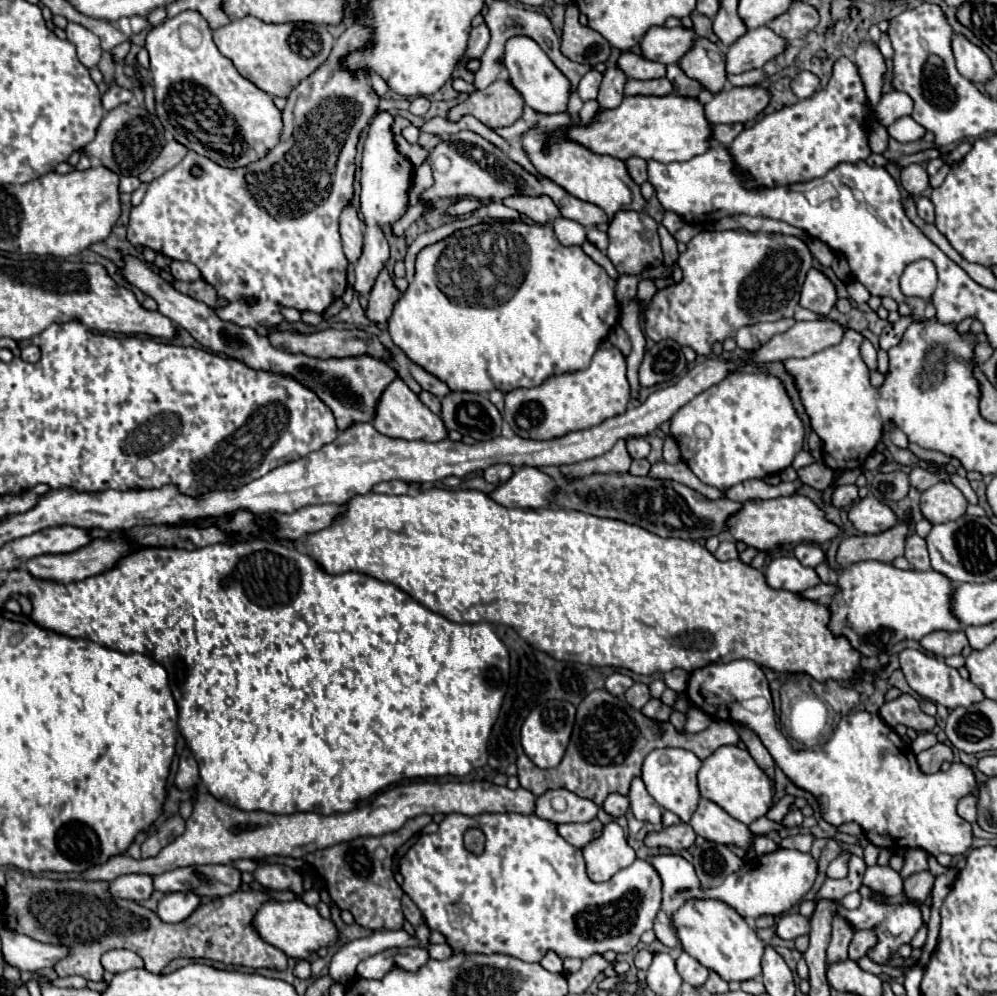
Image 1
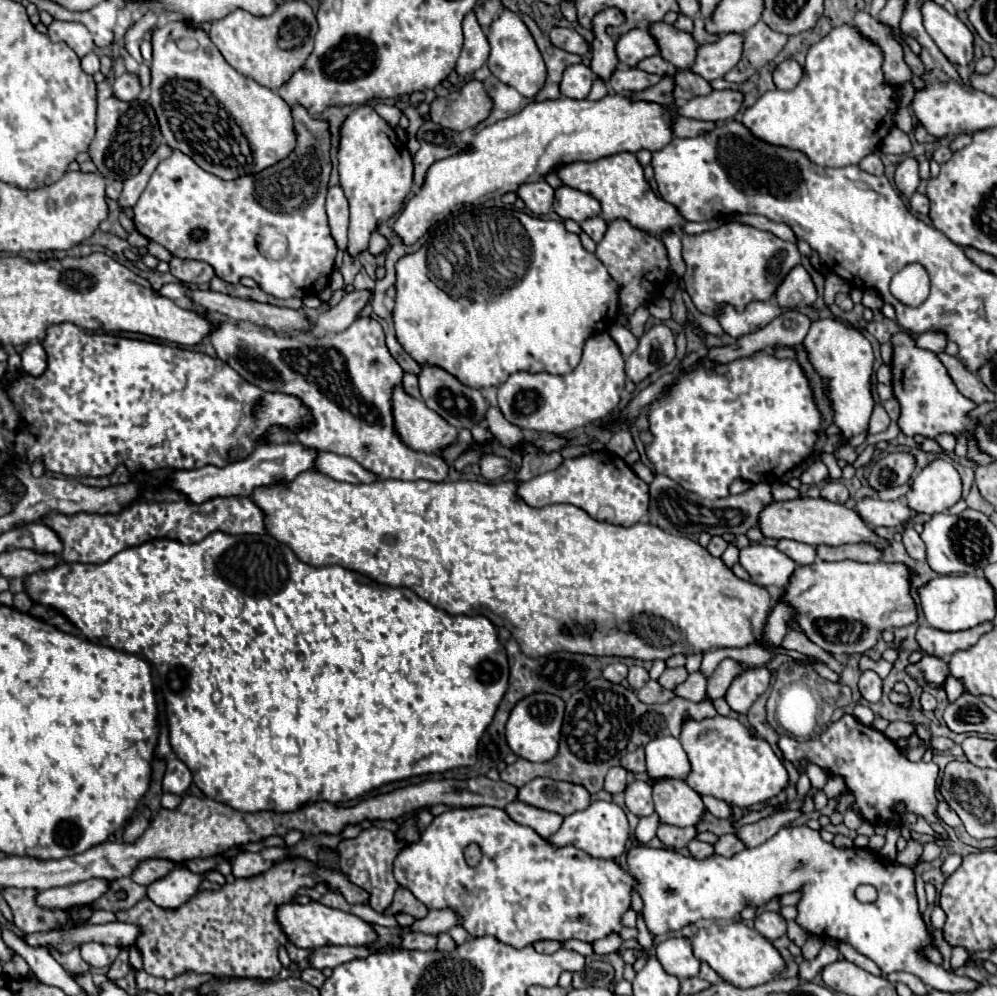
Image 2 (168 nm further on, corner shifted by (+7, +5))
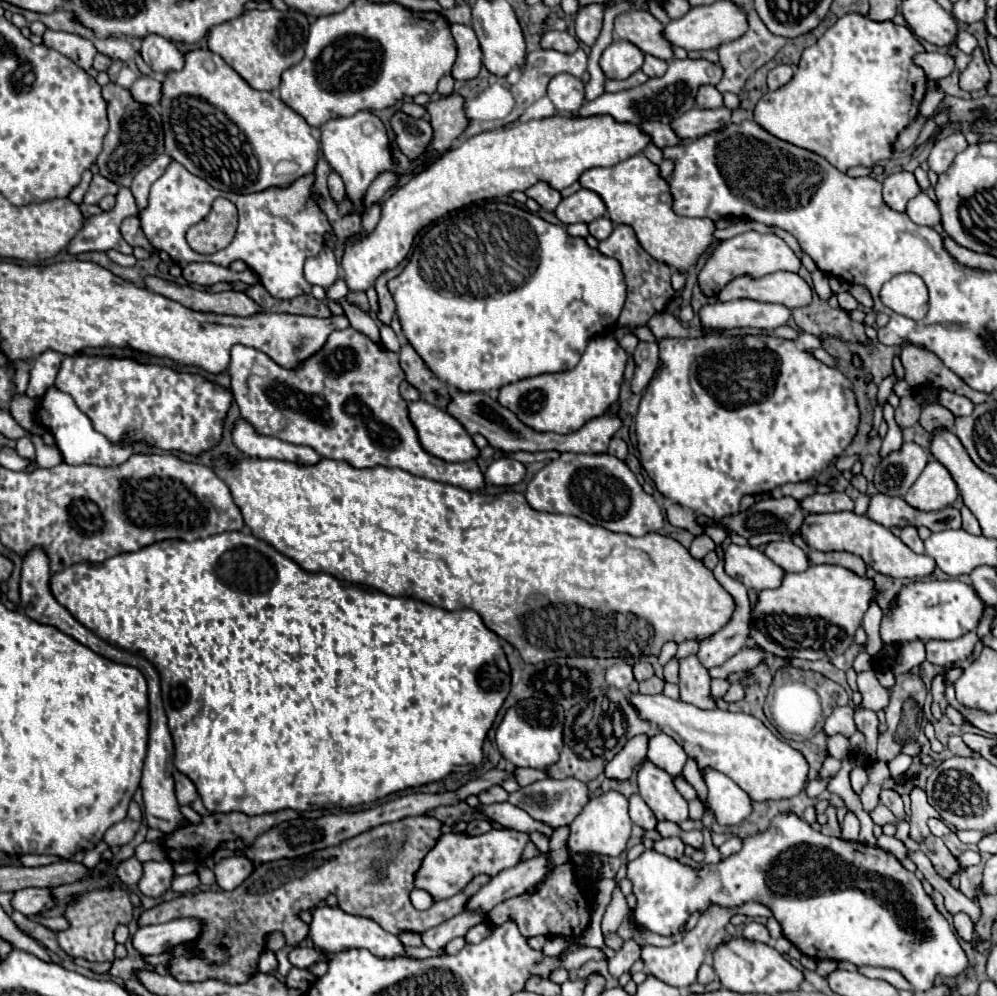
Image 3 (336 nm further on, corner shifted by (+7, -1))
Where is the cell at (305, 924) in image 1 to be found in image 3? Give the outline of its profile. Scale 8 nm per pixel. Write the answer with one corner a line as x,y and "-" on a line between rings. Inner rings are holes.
318,906
318,908
312,910
312,922
308,926
308,938
314,942
316,948
320,948
322,952
332,952
332,954
338,954
338,952
344,952
344,950
350,950
350,948
366,948
374,956
380,956
380,958
404,956
404,946
402,946
402,942
394,934
382,930
370,918
346,914
338,906
336,908

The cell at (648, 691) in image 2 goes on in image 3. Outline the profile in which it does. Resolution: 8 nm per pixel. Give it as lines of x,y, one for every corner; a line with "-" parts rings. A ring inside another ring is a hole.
658,676
640,682
640,694
662,694
662,690
664,690
664,680

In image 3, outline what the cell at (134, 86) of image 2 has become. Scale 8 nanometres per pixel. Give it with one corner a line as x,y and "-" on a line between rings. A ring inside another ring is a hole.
140,76
128,90
132,98
140,104
158,104
160,100
160,82
150,76

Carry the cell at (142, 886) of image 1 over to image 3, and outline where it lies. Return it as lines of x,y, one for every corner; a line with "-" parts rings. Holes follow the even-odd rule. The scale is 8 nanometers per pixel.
24,888
14,894
12,906
26,916
42,916
46,910
54,908
54,896
48,888

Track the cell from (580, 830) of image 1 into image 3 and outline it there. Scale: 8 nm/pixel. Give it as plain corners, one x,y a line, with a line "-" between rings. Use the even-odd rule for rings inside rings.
500,802
500,804
492,804
492,806
484,806
484,814
486,814
488,820
496,820
504,828
512,828
512,830
526,832
526,834
540,832
546,838
552,838
552,834
554,834
552,826
534,820
528,812
524,812
518,806
512,806
510,802

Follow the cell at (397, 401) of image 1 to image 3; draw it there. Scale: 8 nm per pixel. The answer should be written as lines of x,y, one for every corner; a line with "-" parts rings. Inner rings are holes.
424,400
408,404
408,416
418,432
422,448
446,462
466,462
478,458
470,434
448,412
428,406

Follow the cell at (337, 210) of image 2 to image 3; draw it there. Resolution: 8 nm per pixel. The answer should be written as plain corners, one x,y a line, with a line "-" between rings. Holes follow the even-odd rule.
332,172
330,176
328,176
328,190
330,190
330,198
336,202
336,204
340,204
342,200
344,200
344,182
342,182
342,178
336,174
336,172

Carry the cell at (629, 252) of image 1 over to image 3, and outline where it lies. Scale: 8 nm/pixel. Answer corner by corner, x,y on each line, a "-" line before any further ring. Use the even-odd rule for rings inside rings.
618,224
614,228
614,232
600,242
598,250
604,256
610,256
614,260
620,262
622,272
624,272
624,280
626,280
626,288
628,288
628,298
624,304
624,310
618,318
618,326
620,328
634,328
634,326
644,326
656,312
664,310
664,306
668,304
668,300
674,296
674,288
670,284
670,268
664,262
654,260
638,242
634,230
626,224

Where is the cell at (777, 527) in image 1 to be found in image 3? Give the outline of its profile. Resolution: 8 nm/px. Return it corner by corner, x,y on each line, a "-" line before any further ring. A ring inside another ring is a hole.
832,512
832,514
806,514
800,536
812,550
830,552
846,550
860,556
874,570
892,578
920,578
934,570
932,558
924,554
914,554
898,536
888,528
872,522
868,516
856,516
854,512

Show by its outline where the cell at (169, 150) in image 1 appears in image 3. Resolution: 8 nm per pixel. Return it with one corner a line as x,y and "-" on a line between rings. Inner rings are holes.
120,188
116,200
118,202
110,212
102,212
100,216
92,216
84,222
82,230
68,244
68,252
106,252
114,248
122,254
132,254
132,246
126,244
126,240
120,234
120,224
128,216
138,216
138,204
128,188

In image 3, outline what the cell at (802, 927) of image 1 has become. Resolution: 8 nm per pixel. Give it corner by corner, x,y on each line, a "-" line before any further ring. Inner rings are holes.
748,922
744,928
742,928
742,936
748,938
748,940
756,940
756,942
764,942
764,944
772,944
772,938
770,938
770,932
764,924
758,924
758,922

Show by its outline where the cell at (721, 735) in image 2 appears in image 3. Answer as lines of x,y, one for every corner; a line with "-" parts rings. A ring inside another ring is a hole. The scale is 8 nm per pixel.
630,694
630,702
644,720
660,726
664,734
672,736
684,748
684,752
696,760
702,772
712,768
726,774
750,796
752,802
792,798
804,788
808,774
804,756
786,742
778,740
754,716
726,710
700,710
692,704
666,698
664,694

